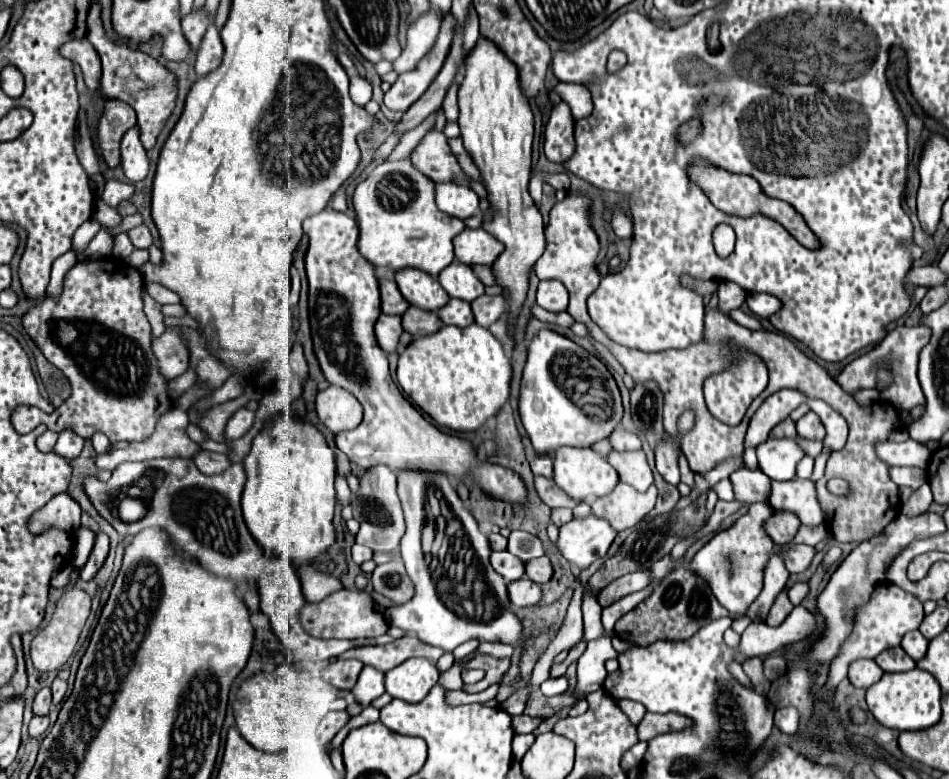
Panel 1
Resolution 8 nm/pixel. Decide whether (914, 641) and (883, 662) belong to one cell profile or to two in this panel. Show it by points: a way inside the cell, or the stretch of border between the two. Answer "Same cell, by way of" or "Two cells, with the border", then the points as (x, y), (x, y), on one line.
Two cells, with the border (900, 646), (916, 662)

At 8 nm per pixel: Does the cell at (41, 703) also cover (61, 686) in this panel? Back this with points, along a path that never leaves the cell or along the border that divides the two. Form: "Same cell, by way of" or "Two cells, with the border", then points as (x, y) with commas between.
Two cells, with the border (50, 687), (53, 697), (53, 704)

